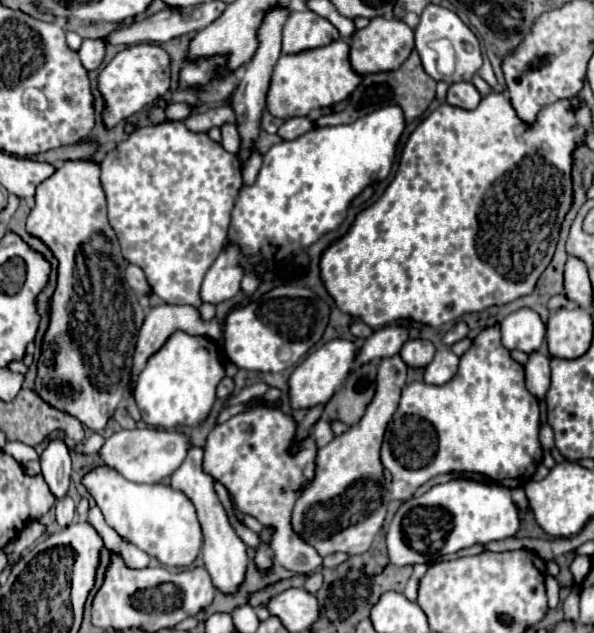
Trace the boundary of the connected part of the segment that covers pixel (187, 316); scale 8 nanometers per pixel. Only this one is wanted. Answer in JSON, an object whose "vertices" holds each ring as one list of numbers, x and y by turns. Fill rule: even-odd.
{"vertices":[[165,303,165,305,157,305,157,307,153,307,149,313,147,313,147,317,144,318,145,323,143,323,143,327,141,327,141,331,139,332,139,339,137,339,137,345,135,348,135,355,133,357,133,379,137,379,137,375,139,375,139,371,145,367,145,361,167,341,167,337,173,333,173,331,187,331,187,333,191,333,191,335,207,335,209,339,221,339,221,323,217,321,217,317,213,317,211,321,203,321,201,319,201,315,199,315,199,311,193,307,193,305,169,305,169,303]]}

